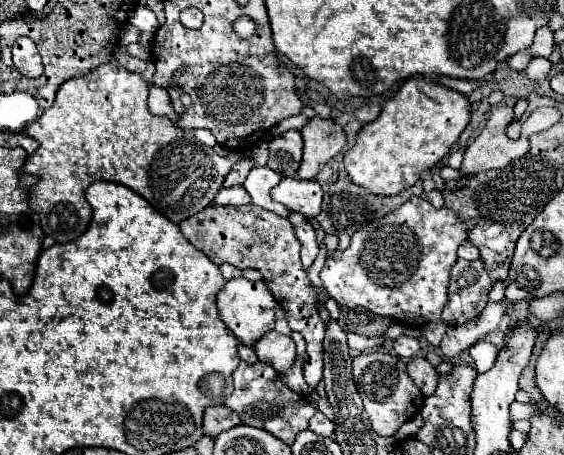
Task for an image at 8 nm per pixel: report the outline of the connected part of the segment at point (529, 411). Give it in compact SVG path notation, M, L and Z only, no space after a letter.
M512 402L510 404L510 426L520 420L520 418L532 418L536 414L542 414L532 402L530 404L520 404L520 402Z

